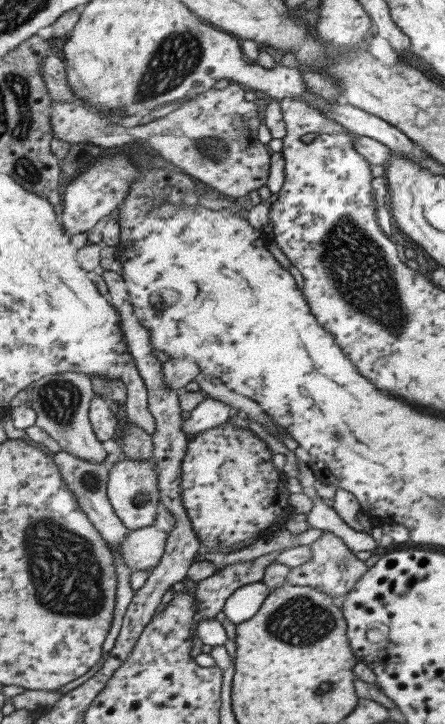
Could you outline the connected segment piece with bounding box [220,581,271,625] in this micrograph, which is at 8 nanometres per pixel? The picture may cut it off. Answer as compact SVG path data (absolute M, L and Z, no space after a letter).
M261 581L238 586L225 599L220 612L225 614L229 623L233 625L243 623L257 613L270 591L269 587L263 585Z

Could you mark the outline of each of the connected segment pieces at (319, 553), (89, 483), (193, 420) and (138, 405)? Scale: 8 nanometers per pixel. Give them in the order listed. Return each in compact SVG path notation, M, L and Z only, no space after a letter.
M331 532L321 534L318 539L309 544L309 549L311 549L311 560L307 560L301 566L289 568L285 576L285 584L317 589L338 602L345 598L353 583L357 582L357 579L367 571L363 561L359 560L355 553L344 546L343 542Z
M63 450L51 453L53 462L57 465L61 479L67 485L67 488L77 501L79 508L86 514L89 522L92 522L93 528L101 534L101 538L110 550L117 550L121 553L121 542L127 536L127 529L115 516L108 498L106 497L106 482L108 476L108 465L105 463L91 463L87 460L77 458Z
M205 398L197 403L191 410L189 417L181 423L181 432L189 437L189 434L197 433L208 428L213 428L224 423L229 416L229 408L224 402Z
M123 353L117 357L117 360L119 360L119 364L123 364L121 373L119 373L119 380L126 388L127 420L150 435L155 431L155 422L146 406L145 383L137 373L137 367L130 354Z

